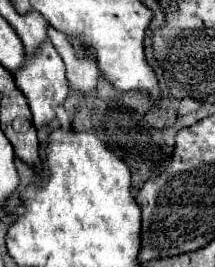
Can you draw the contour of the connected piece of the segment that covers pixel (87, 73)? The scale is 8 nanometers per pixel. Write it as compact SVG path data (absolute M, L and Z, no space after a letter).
M48 26L48 38L52 38L56 52L62 56L66 64L66 78L70 86L82 92L94 90L98 82L98 66L96 66L94 50L84 48L82 52L76 52L72 40L66 34L56 32L52 26Z

